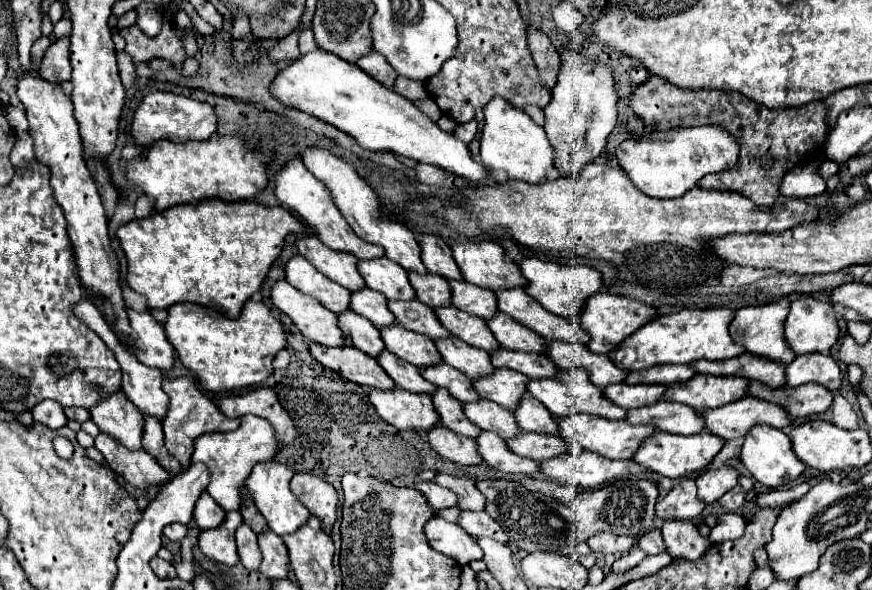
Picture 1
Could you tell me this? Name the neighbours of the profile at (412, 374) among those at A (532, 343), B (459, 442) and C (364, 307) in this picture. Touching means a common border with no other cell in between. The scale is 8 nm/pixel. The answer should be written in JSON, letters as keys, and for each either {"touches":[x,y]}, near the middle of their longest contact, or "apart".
{"A":"apart","B":"apart","C":"apart"}

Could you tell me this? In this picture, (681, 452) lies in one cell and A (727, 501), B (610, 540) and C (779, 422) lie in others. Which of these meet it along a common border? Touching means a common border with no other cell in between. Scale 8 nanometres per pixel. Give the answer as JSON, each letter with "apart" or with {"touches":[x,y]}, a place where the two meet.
{"A":"apart","B":"apart","C":{"touches":[715,434]}}

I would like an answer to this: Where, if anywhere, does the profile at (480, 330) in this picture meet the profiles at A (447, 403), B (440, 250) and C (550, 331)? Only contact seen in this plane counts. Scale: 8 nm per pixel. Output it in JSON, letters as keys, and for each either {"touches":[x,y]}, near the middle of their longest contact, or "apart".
{"A":"apart","B":"apart","C":"apart"}

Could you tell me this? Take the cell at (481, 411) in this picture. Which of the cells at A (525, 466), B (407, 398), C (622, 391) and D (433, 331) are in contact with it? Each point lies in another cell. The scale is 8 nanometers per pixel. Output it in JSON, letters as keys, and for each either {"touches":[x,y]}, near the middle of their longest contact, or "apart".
{"A":{"touches":[495,433]},"B":"apart","C":"apart","D":"apart"}

